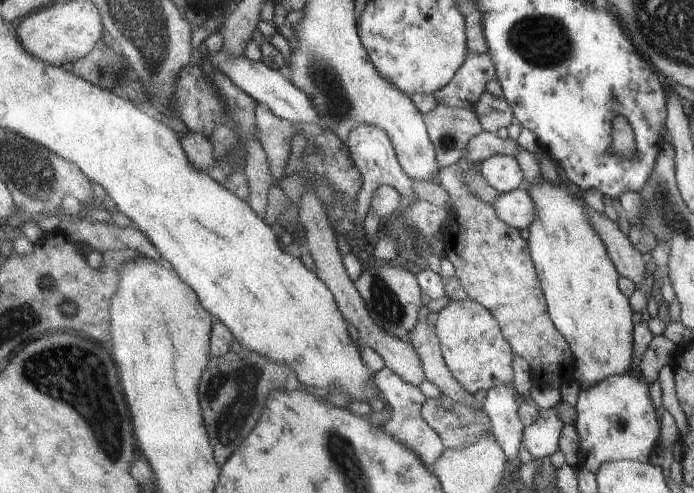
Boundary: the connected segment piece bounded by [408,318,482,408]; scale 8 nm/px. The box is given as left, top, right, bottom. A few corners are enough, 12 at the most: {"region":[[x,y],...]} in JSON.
{"region":[[418,322],[408,341],[431,382],[460,404],[482,408],[447,368],[436,326]]}

